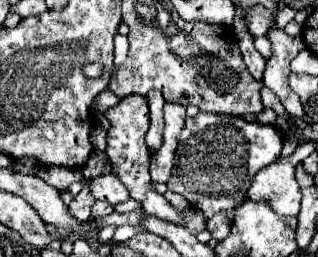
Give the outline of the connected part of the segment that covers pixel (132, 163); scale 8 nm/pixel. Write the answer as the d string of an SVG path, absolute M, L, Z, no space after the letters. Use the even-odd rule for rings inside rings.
M131 94L131 96L123 98L117 106L109 108L105 112L105 118L111 122L111 128L107 132L107 150L105 150L107 156L109 156L109 162L111 162L111 172L127 186L131 198L141 202L141 206L143 206L143 210L147 214L169 220L169 222L175 222L175 224L183 224L183 214L175 212L169 206L169 202L161 194L157 194L153 190L153 186L151 186L151 176L149 176L151 152L143 142L143 138L145 138L145 134L149 130L147 98L141 96L141 94Z

